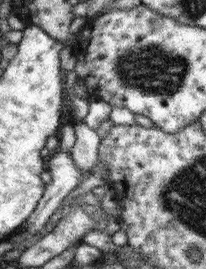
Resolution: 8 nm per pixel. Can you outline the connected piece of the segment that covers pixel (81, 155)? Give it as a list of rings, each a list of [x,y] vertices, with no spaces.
[[[76,122],[73,126],[76,131],[76,143],[71,149],[73,161],[79,165],[83,171],[83,179],[91,179],[91,169],[99,163],[99,148],[103,136],[97,134],[85,123]]]

